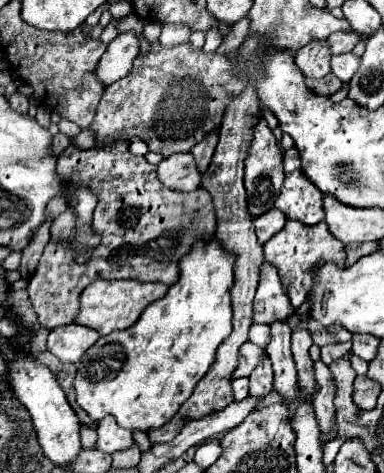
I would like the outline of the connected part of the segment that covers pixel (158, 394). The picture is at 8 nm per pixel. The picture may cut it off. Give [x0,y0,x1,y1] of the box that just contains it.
[75,236,237,430]

